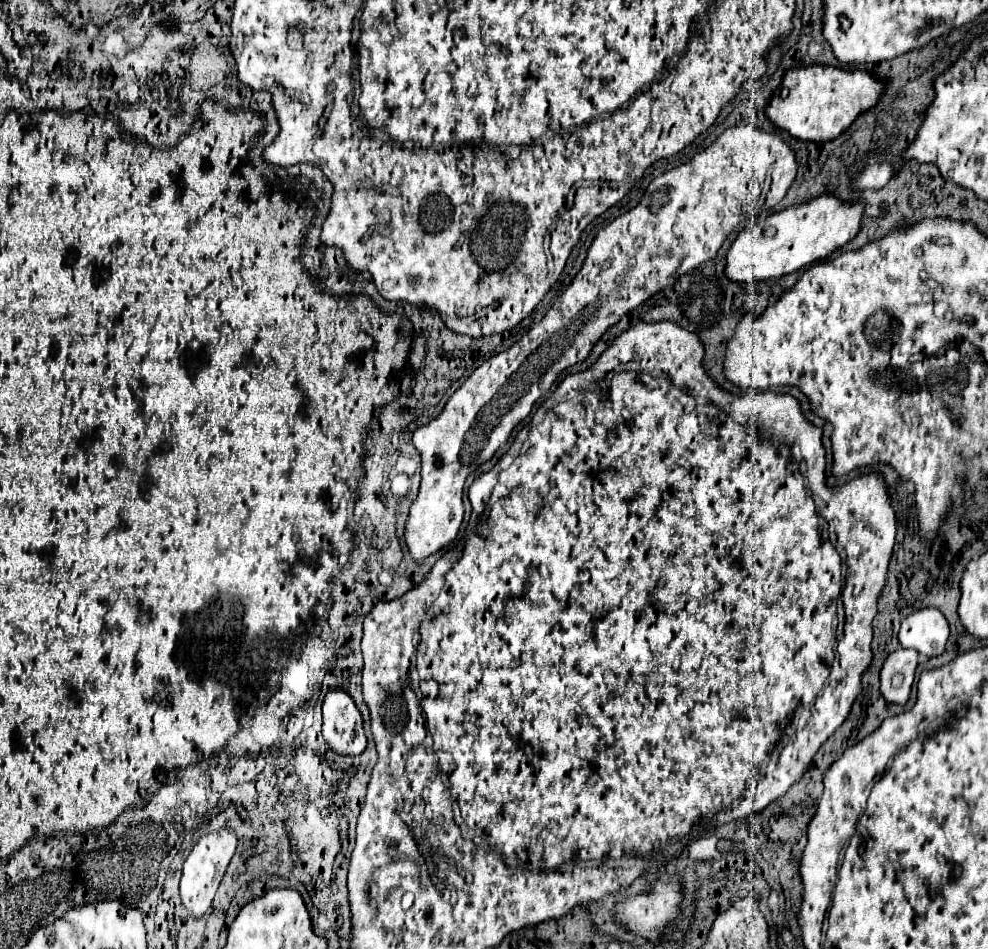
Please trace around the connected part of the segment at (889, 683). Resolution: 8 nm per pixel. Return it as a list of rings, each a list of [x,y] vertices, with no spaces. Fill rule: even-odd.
[[[897,649],[891,653],[881,669],[881,697],[887,703],[905,705],[917,669],[917,651]]]

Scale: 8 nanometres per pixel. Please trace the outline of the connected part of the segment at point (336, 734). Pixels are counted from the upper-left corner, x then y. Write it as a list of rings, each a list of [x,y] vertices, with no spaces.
[[[341,689],[329,691],[323,701],[323,739],[337,755],[361,755],[367,747],[361,713]]]

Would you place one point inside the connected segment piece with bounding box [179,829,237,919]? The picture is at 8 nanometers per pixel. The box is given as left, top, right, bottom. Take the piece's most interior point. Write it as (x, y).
(204, 868)

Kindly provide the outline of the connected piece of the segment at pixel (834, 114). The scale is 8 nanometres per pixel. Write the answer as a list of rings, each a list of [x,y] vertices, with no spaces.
[[[799,67],[785,73],[781,87],[773,93],[767,117],[801,141],[825,143],[837,139],[865,111],[875,107],[885,93],[885,81],[867,71],[843,71],[837,67]]]

